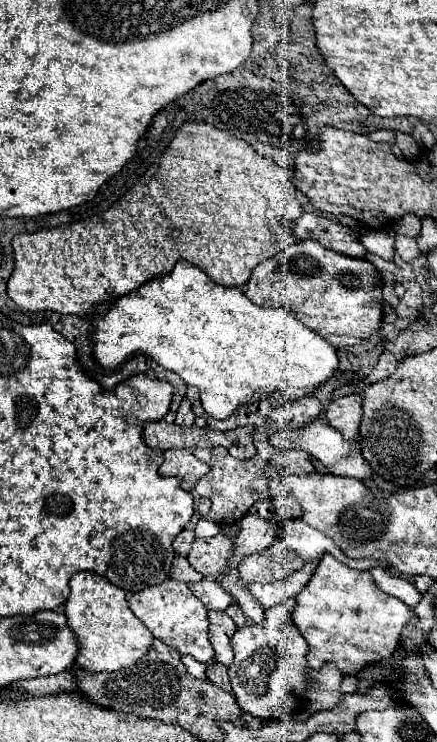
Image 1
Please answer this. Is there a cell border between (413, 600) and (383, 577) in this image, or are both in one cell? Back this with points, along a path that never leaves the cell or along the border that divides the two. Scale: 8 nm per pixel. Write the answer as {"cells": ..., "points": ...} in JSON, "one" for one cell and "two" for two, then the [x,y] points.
{"cells":"one","points":[[398,591]]}

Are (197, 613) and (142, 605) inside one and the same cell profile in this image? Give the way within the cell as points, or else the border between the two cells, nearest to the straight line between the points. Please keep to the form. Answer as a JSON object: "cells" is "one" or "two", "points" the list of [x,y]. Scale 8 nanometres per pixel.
{"cells":"one","points":[[197,604],[162,610],[150,604]]}

